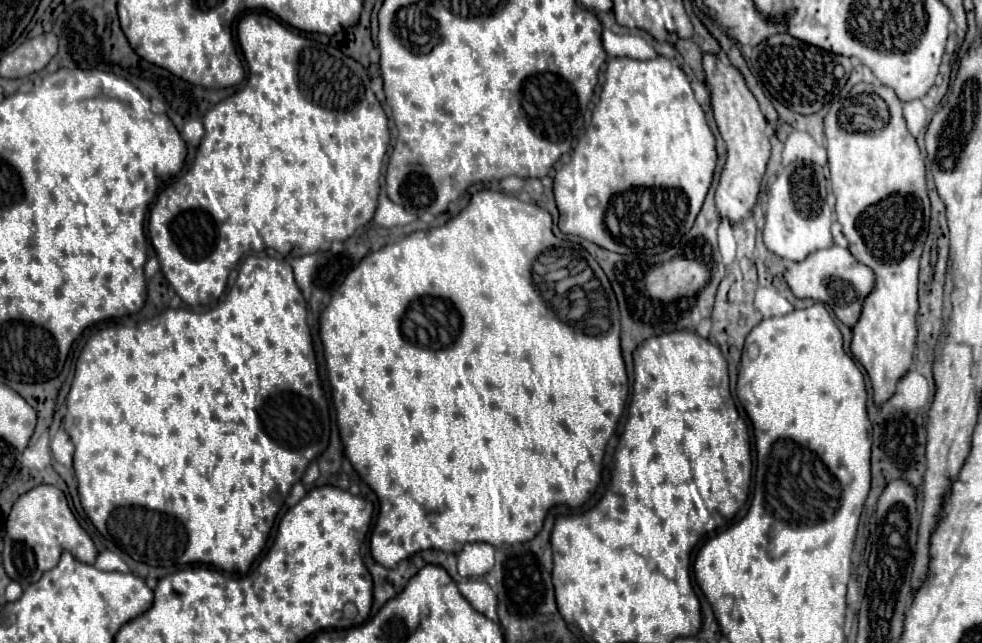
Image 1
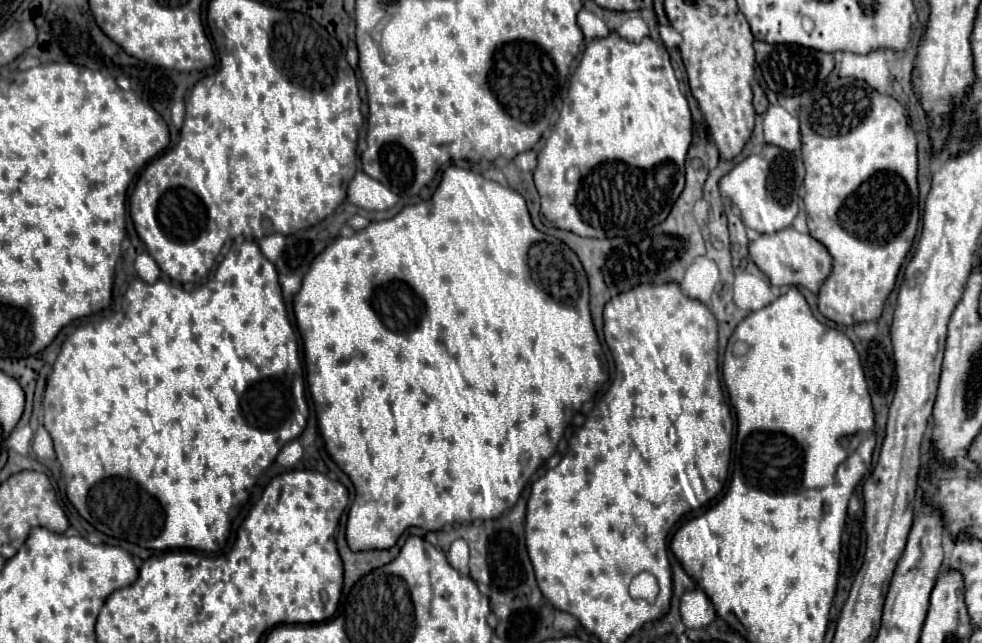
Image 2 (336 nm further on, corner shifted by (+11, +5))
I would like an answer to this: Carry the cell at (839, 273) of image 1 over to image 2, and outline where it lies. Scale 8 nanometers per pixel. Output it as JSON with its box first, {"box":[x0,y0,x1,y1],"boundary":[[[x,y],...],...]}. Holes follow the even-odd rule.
{"box":[749,227,833,293],"boundary":[[[793,227],[785,231],[777,231],[773,235],[761,235],[757,241],[749,243],[749,255],[755,265],[769,277],[769,281],[777,287],[781,285],[795,285],[805,287],[811,293],[819,293],[825,279],[831,275],[833,257],[829,255],[827,247],[813,239],[811,235],[799,233]]]}

